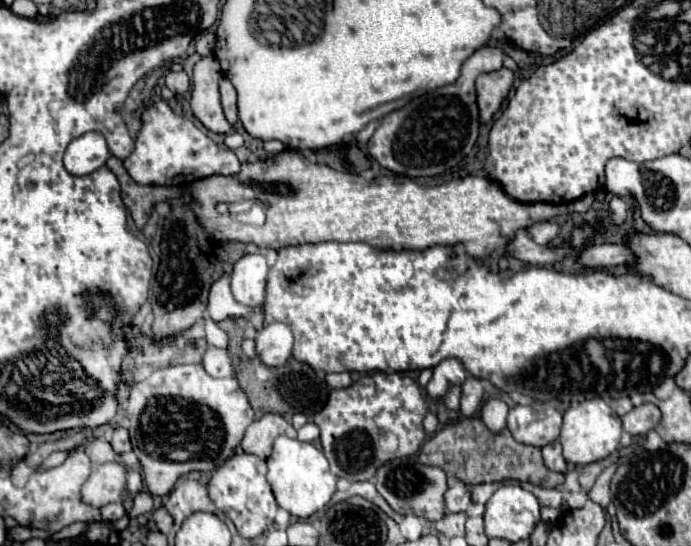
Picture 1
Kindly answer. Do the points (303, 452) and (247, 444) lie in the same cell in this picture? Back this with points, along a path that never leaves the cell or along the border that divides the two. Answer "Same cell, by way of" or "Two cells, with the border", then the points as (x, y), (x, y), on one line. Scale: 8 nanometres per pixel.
Two cells, with the border (267, 460), (268, 457), (270, 457), (270, 455), (272, 454), (274, 448), (274, 441), (278, 437), (285, 435), (291, 437), (292, 439), (297, 438)

